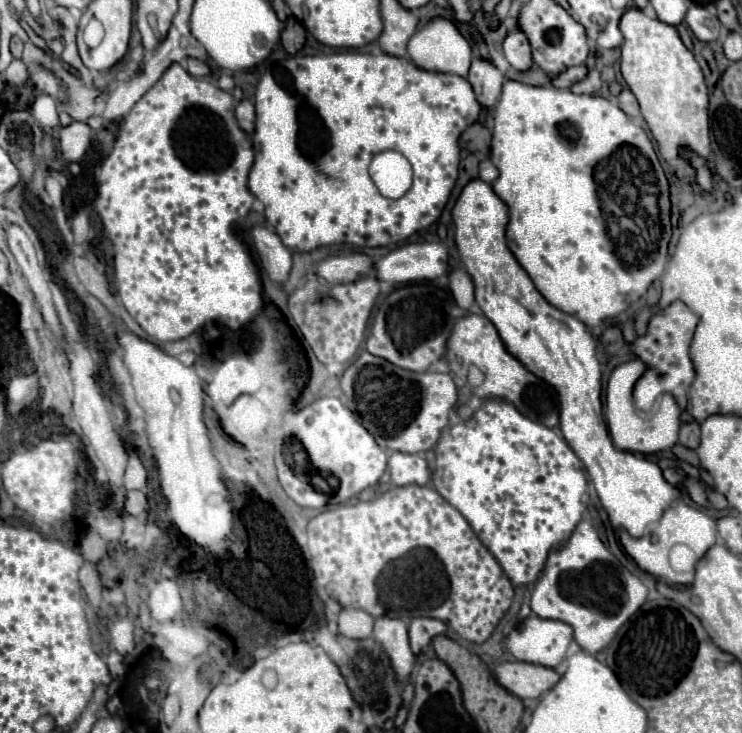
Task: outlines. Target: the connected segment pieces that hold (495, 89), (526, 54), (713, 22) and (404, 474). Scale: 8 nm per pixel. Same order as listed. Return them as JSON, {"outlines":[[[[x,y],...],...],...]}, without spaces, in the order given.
{"outlines":[[[[474,58],[468,74],[468,82],[472,84],[476,98],[488,110],[494,108],[500,98],[500,90],[504,84],[504,72],[494,62],[484,62],[484,58]]],[[[514,24],[504,42],[502,42],[502,48],[504,48],[504,54],[506,54],[506,60],[512,68],[516,70],[528,70],[532,66],[532,54],[530,54],[530,42],[524,34],[524,30]]],[[[692,6],[688,8],[686,12],[686,24],[690,26],[690,30],[694,32],[694,36],[702,42],[710,42],[710,40],[716,40],[718,34],[720,34],[720,20],[716,16],[712,16],[706,8],[702,6]]],[[[394,452],[388,460],[388,470],[392,484],[396,486],[410,486],[410,484],[424,486],[430,482],[430,468],[426,460],[418,454]]]]}

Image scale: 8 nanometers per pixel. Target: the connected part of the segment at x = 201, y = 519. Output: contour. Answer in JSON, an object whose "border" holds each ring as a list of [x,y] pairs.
{"border":[[[128,332],[120,334],[120,344],[136,400],[146,412],[150,448],[158,464],[170,520],[182,536],[224,558],[232,538],[232,502],[222,482],[218,460],[210,452],[210,440],[202,420],[202,380],[194,366],[184,366],[176,358],[166,356],[158,346]]]}

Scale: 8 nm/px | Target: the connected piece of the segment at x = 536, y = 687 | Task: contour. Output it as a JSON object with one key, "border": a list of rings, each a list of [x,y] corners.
{"border":[[[502,662],[494,670],[496,680],[518,698],[540,698],[560,680],[560,674],[552,668],[528,662]]]}

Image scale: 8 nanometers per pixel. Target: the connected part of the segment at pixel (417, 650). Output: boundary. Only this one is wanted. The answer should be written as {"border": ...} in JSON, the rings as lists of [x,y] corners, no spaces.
{"border":[[[414,618],[408,626],[408,636],[410,636],[410,646],[416,656],[426,654],[432,646],[432,638],[440,636],[446,632],[446,624],[436,620],[436,618]]]}

